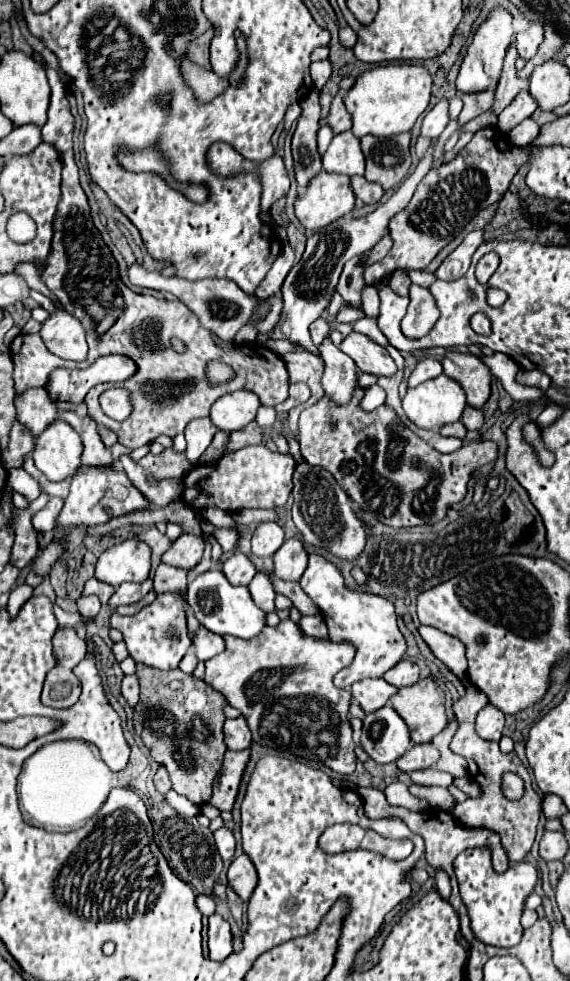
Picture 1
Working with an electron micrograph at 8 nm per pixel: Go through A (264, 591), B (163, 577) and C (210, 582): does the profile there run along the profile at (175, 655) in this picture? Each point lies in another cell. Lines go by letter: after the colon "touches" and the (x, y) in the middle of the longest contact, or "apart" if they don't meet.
A: apart
B: touches (170, 591)
C: touches (185, 600)

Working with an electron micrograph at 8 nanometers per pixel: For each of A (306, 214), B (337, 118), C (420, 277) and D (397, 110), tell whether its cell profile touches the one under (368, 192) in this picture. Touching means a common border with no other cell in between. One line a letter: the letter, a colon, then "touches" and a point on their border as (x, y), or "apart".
A: touches (352, 190)
B: apart
C: apart
D: apart

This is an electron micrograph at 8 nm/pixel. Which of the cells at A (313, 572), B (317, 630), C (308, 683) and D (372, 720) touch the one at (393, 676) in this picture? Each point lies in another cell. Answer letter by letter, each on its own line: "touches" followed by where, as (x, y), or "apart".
A: touches (392, 666)
B: apart
C: apart
D: apart

